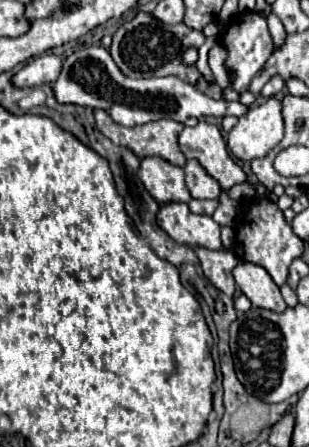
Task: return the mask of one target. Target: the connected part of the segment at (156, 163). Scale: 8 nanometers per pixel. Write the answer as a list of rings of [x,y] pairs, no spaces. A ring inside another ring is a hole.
[[[146,157],[138,171],[146,191],[160,203],[188,203],[192,197],[184,185],[184,171],[158,157]]]

